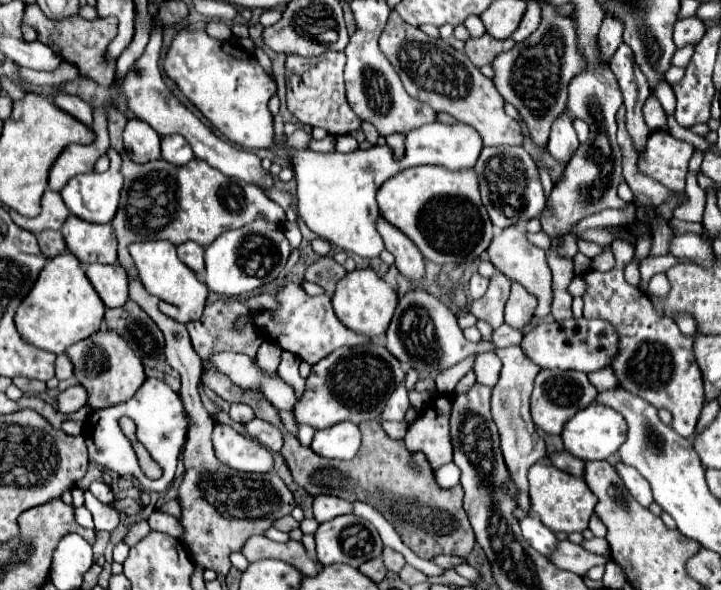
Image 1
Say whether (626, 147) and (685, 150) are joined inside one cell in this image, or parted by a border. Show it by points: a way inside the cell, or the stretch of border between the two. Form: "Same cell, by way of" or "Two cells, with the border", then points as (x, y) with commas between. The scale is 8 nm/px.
Two cells, with the border (639, 157), (637, 163), (639, 171), (662, 183), (672, 192)

